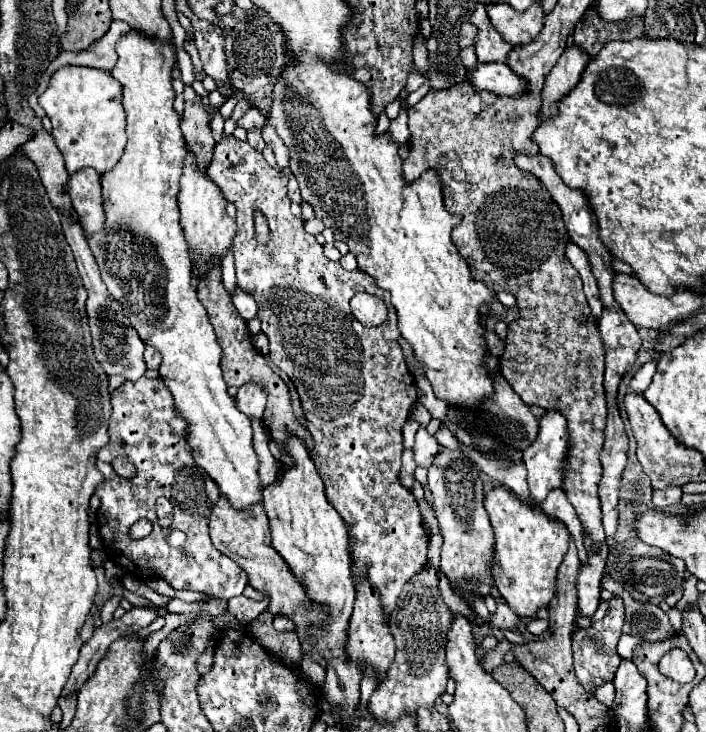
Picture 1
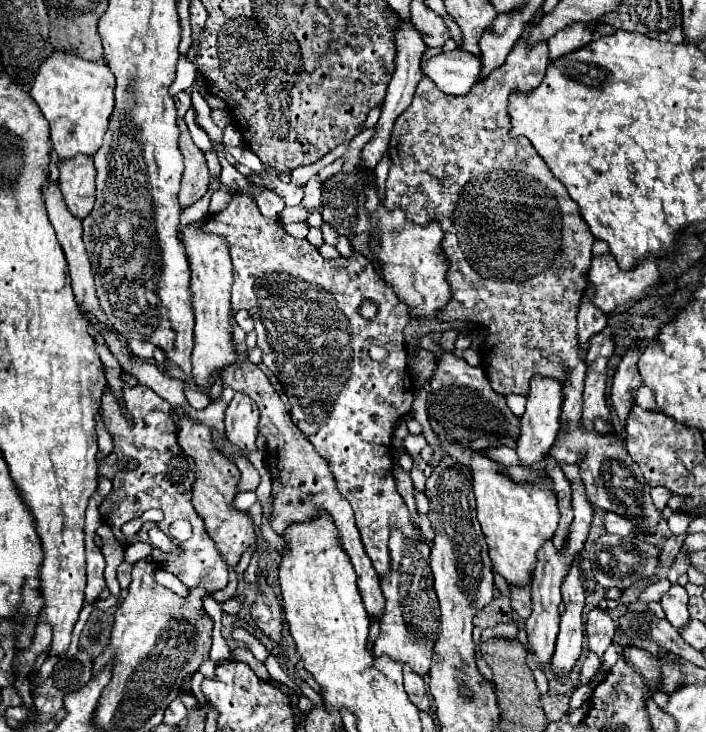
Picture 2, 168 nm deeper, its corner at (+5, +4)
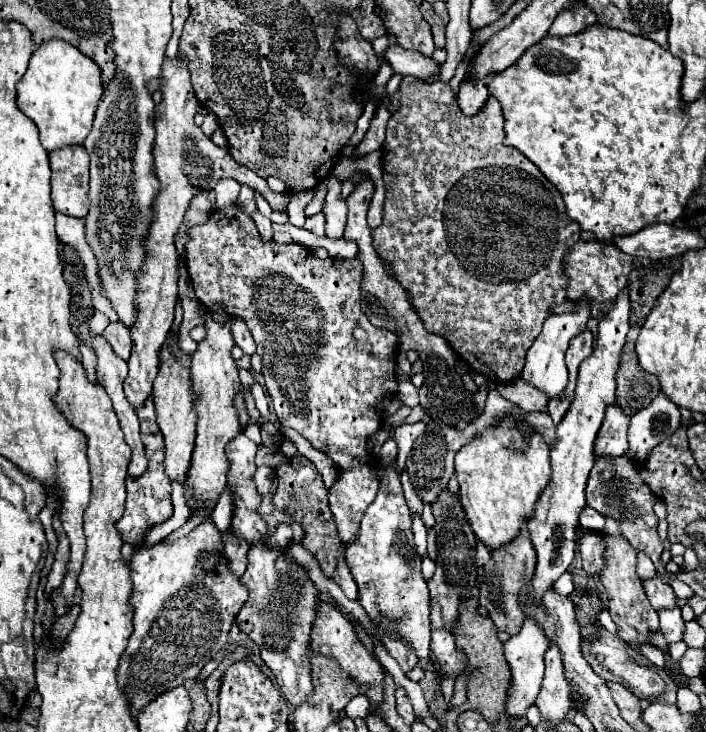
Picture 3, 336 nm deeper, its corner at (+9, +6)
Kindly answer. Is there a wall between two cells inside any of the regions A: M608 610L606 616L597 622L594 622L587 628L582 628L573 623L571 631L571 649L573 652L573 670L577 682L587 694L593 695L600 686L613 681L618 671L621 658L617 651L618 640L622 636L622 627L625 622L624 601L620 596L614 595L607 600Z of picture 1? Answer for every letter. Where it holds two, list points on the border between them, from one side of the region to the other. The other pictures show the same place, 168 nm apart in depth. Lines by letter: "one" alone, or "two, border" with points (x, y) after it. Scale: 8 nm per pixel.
A: one

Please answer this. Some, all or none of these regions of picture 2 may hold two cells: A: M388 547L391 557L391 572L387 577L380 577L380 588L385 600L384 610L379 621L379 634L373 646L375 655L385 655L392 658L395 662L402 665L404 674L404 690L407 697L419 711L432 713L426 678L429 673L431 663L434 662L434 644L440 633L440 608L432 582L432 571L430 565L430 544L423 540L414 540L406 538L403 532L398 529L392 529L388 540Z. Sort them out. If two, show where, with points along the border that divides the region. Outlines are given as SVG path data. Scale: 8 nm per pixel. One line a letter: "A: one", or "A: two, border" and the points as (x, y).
A: two, border (402, 665), (407, 664), (416, 674), (425, 678)

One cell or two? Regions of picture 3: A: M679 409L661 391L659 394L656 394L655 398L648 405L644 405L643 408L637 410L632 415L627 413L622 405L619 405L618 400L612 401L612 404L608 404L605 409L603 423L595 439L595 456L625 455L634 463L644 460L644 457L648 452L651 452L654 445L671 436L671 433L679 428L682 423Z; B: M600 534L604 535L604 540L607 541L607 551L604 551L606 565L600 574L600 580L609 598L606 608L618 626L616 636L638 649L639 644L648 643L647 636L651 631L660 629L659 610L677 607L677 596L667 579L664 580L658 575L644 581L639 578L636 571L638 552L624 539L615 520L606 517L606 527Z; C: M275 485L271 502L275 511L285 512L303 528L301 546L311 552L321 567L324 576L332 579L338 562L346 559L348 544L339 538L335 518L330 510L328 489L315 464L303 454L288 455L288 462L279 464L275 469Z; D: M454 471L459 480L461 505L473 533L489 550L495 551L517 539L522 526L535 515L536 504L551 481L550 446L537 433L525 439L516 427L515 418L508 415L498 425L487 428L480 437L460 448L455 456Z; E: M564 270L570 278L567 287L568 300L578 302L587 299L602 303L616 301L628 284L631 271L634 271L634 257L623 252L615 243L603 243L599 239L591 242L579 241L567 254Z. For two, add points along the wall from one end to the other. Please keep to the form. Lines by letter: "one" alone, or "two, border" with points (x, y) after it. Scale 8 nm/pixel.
A: two, border (632, 415), (627, 431), (627, 449), (624, 454)
B: two, border (642, 581), (644, 594), (648, 602), (658, 611)
C: one
D: one
E: one

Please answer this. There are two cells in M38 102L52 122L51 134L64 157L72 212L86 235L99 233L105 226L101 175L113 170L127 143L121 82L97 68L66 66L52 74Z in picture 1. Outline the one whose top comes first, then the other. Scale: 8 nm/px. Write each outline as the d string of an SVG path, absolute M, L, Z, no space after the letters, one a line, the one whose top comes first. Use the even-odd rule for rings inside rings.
M66 66L52 74L38 102L52 122L51 134L64 157L68 175L85 168L93 168L101 175L113 170L127 143L121 82L97 68Z
M93 168L69 175L66 187L73 213L86 235L101 232L105 226L105 210L101 191L101 174Z

